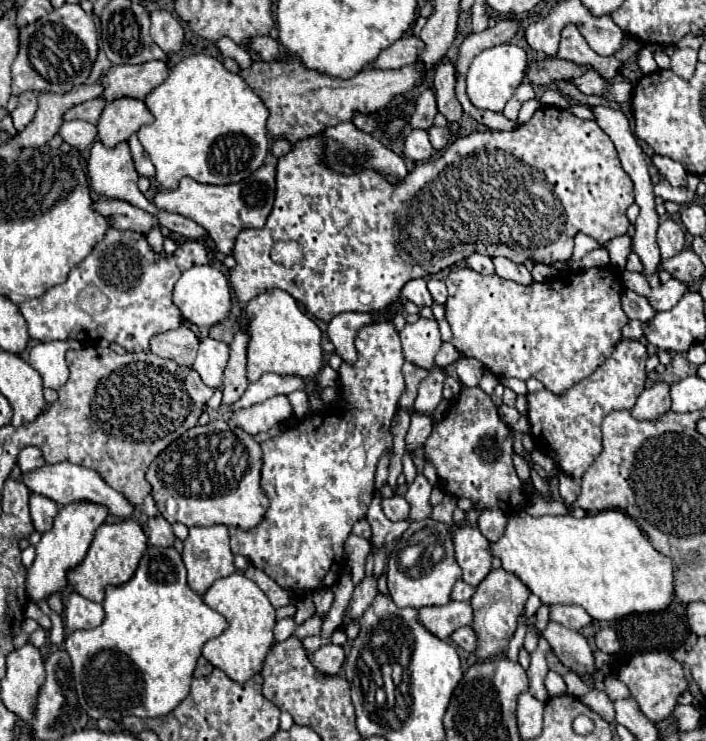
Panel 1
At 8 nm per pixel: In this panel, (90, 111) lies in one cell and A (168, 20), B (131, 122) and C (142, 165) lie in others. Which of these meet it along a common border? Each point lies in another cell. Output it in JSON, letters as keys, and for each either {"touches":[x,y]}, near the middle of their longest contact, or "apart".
{"A":"apart","B":{"touches":[101,113]},"C":"apart"}

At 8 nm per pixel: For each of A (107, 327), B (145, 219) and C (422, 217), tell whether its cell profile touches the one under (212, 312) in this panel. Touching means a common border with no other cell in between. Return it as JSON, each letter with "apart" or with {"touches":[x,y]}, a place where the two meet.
{"A":{"touches":[176,284]},"B":"apart","C":{"touches":[229,281]}}

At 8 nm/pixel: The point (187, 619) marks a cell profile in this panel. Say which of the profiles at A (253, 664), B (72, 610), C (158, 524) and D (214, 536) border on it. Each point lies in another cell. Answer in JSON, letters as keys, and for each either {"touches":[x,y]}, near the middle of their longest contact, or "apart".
{"A":{"touches":[218,613]},"B":{"touches":[91,627]},"C":{"touches":[159,547]},"D":{"touches":[187,579]}}

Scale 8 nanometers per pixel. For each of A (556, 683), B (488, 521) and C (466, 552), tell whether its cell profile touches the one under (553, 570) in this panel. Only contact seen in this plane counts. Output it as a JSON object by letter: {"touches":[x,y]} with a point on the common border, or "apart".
{"A":"apart","B":{"touches":[503,531]},"C":{"touches":[490,551]}}

